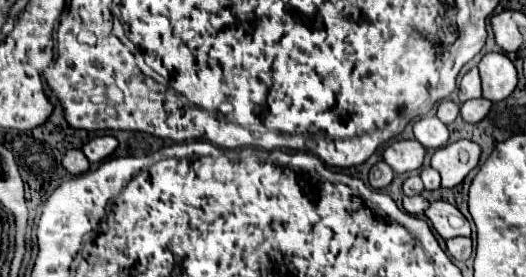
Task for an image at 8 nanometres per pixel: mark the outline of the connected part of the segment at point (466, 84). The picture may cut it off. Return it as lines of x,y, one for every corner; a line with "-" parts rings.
472,68
460,84
460,92
458,92
460,102
466,102
470,98
482,98
482,86
480,86
480,74
478,68

